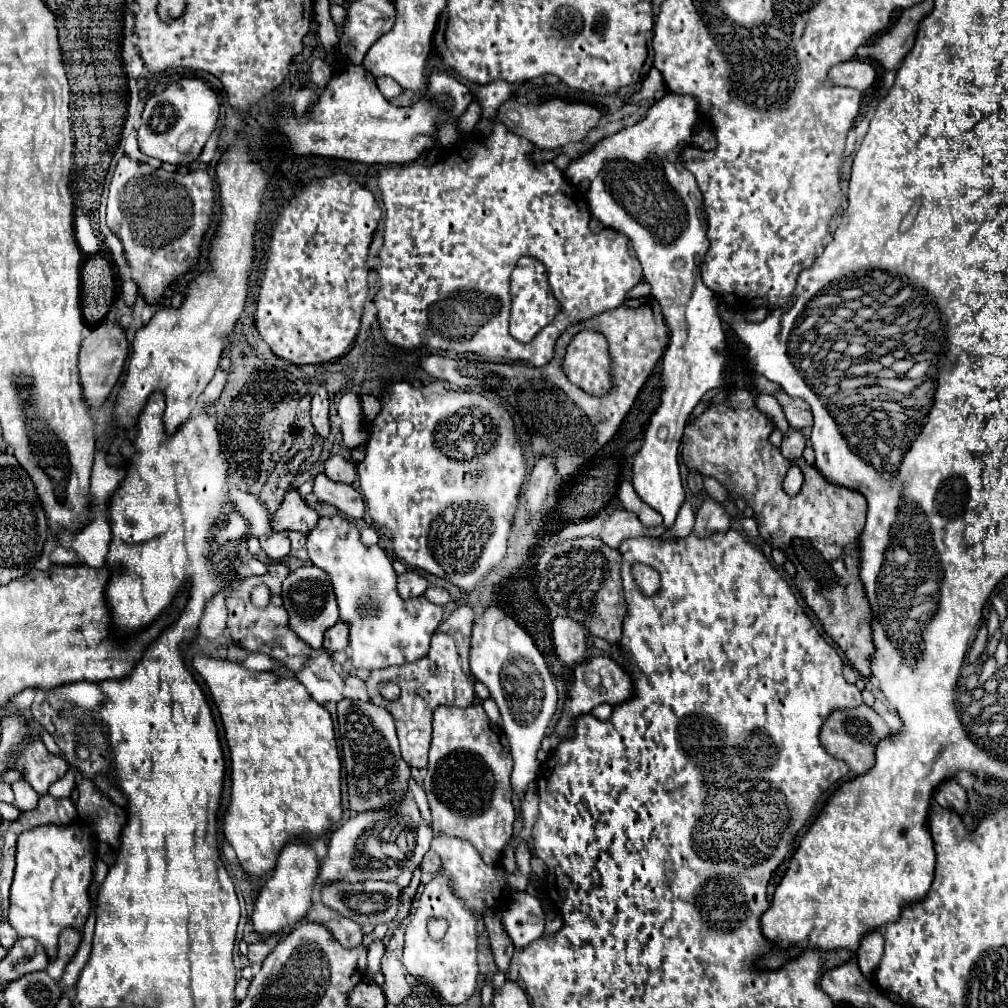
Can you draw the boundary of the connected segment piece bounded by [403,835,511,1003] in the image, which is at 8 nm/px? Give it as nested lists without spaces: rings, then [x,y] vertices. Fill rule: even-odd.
[[[441,835],[433,837],[431,849],[443,861],[443,875],[425,885],[417,909],[407,923],[403,963],[415,979],[433,985],[441,999],[447,1003],[463,1003],[475,993],[479,974],[475,935],[477,921],[473,911],[483,913],[485,909],[501,909],[511,899],[511,893],[505,885],[503,871],[495,865],[485,865],[477,849],[473,849],[467,841]],[[431,917],[441,917],[449,923],[445,937],[439,941],[433,941],[427,933],[427,919]]]

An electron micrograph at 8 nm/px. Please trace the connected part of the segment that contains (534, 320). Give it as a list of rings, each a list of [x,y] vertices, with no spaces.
[[[521,257],[515,271],[511,273],[511,335],[521,341],[529,343],[543,327],[547,327],[559,313],[559,303],[549,289],[549,281],[545,277],[545,267],[541,261],[533,257]]]

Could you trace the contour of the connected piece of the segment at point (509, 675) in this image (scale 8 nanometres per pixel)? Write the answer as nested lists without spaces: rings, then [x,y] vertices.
[[[489,607],[475,621],[469,663],[475,679],[487,685],[487,689],[491,691],[491,699],[501,711],[503,731],[507,735],[509,749],[515,761],[511,785],[519,795],[523,795],[527,785],[537,777],[537,749],[557,709],[557,687],[553,675],[533,639],[515,619],[505,615],[499,607]]]

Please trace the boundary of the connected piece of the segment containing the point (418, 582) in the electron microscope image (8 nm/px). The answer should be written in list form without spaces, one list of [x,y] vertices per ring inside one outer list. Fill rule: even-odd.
[[[407,571],[403,575],[399,575],[399,593],[403,599],[411,599],[411,597],[419,597],[425,593],[429,581],[415,573],[415,571]]]

